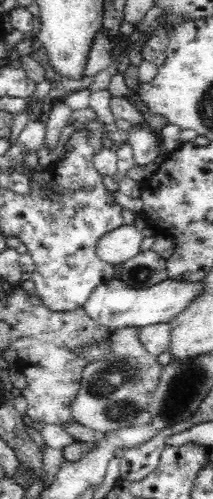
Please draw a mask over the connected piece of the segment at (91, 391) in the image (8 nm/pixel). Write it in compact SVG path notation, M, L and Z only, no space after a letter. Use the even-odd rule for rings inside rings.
M127 327L111 332L111 350L103 359L90 362L84 369L81 387L71 402L71 413L78 424L102 433L124 427L150 424L152 393L160 383L162 367L138 338L138 328Z

